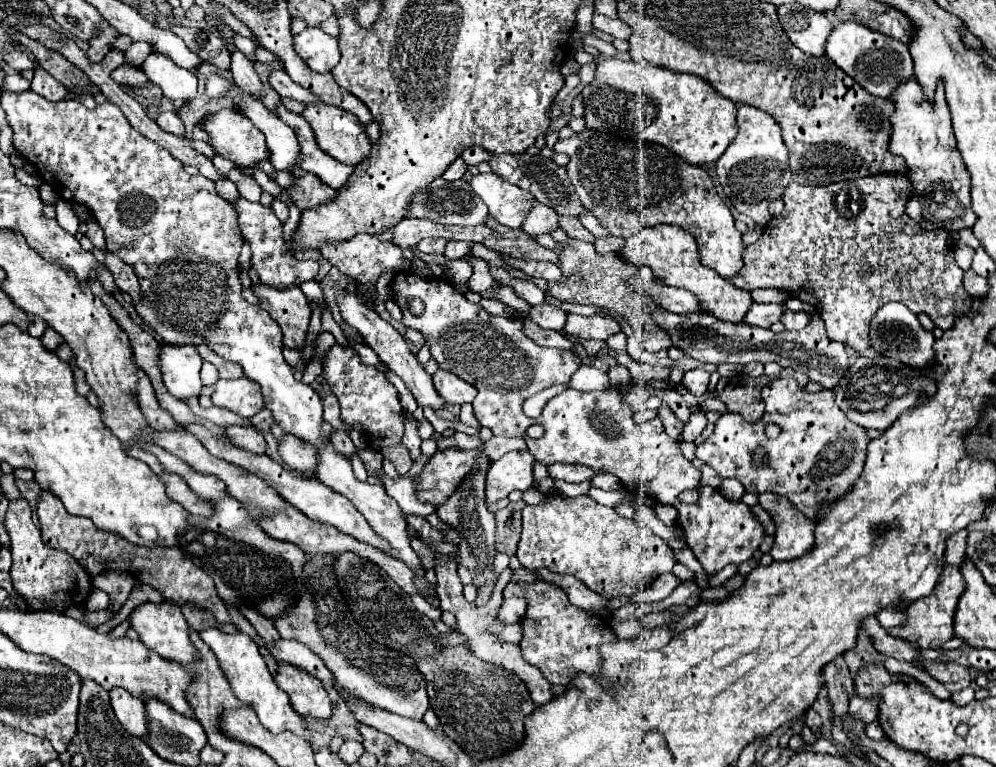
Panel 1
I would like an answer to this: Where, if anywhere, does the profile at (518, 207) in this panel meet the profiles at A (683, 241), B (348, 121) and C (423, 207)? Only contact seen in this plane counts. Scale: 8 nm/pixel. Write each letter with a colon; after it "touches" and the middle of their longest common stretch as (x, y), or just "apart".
A: apart
B: apart
C: touches (479, 197)

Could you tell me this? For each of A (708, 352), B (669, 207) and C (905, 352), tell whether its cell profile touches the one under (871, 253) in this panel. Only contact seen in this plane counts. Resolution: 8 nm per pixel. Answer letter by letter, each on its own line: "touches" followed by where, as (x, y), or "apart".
A: touches (826, 331)
B: touches (743, 265)
C: touches (878, 309)

